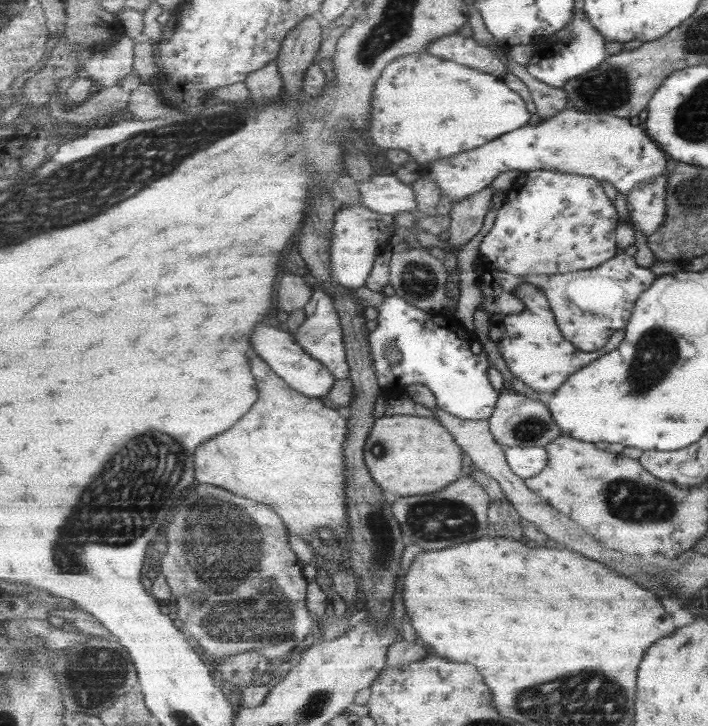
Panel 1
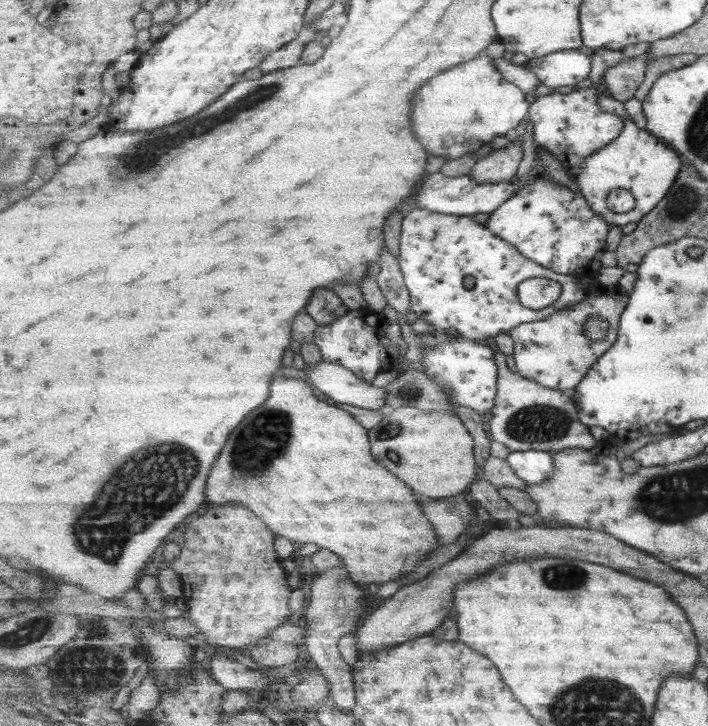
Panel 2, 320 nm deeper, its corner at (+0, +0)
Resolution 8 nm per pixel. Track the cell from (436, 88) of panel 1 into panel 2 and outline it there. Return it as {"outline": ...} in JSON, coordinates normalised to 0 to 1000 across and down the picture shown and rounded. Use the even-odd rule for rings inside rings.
{"outline":[[[679,76],[665,85],[637,94],[637,99],[629,99],[614,110],[606,110],[592,124],[583,138],[583,179],[589,182],[589,190],[600,198],[603,211],[637,222],[671,211],[682,198],[694,196],[702,187],[722,187],[726,178],[736,171],[736,165],[747,158],[750,147],[751,135],[729,116],[713,110],[696,81]]]}

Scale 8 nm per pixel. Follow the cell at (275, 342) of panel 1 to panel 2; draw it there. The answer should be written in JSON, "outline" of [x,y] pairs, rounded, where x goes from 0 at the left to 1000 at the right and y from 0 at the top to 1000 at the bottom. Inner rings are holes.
{"outline":[[[455,496],[448,503],[429,501],[431,521],[465,552],[496,556],[521,565],[545,561],[548,537],[507,521],[487,504]]]}

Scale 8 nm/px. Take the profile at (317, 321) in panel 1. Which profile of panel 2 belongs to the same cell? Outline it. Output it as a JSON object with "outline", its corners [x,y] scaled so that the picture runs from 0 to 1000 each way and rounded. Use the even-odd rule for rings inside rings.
{"outline":[[[518,423],[494,426],[470,446],[451,446],[444,472],[453,481],[458,496],[487,504],[516,526],[527,526],[535,512],[547,511],[572,496],[566,482],[544,463],[541,455],[547,455],[548,446],[538,434],[523,431]]]}

